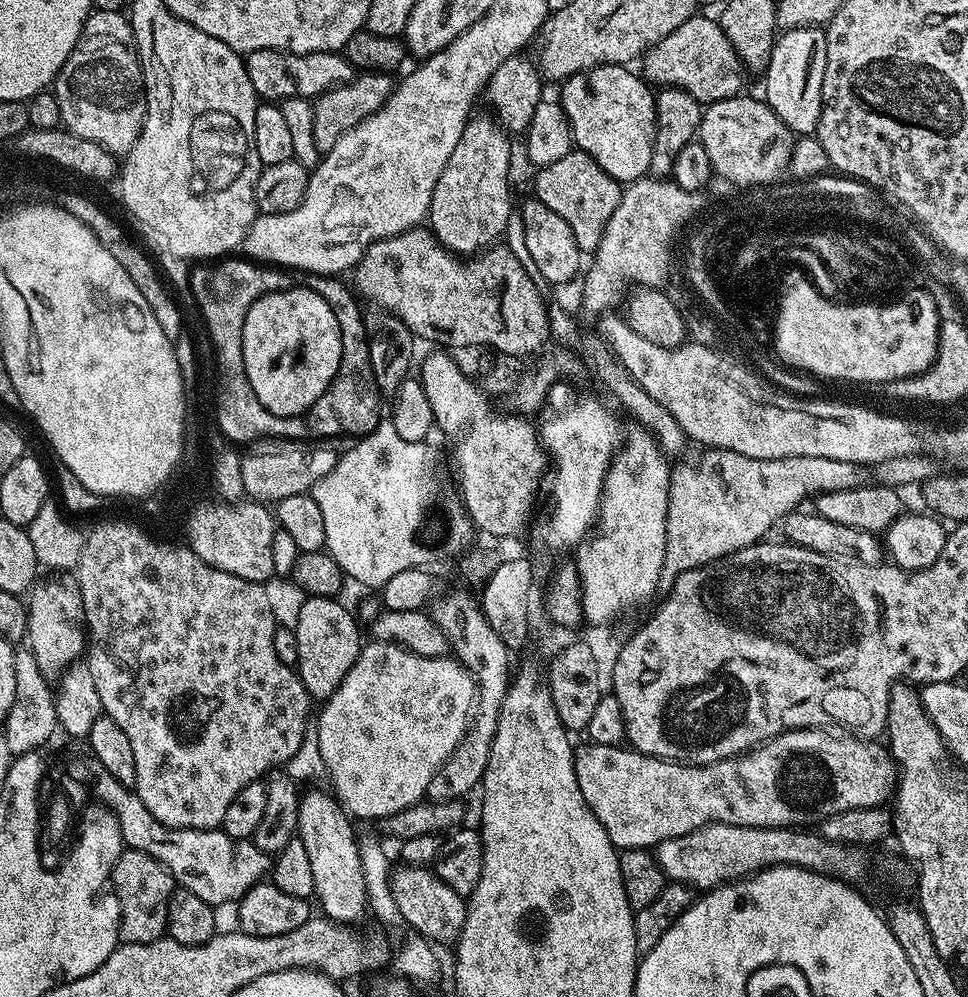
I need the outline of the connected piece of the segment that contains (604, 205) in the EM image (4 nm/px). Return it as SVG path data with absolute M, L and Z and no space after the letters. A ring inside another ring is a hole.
M573 150L566 154L566 158L558 158L558 162L550 162L550 166L539 169L535 173L535 199L540 200L554 214L566 218L570 230L574 230L574 238L578 242L581 253L595 253L602 242L602 234L606 230L606 222L610 222L610 214L618 210L618 202L622 191L621 181L615 180L590 154Z

